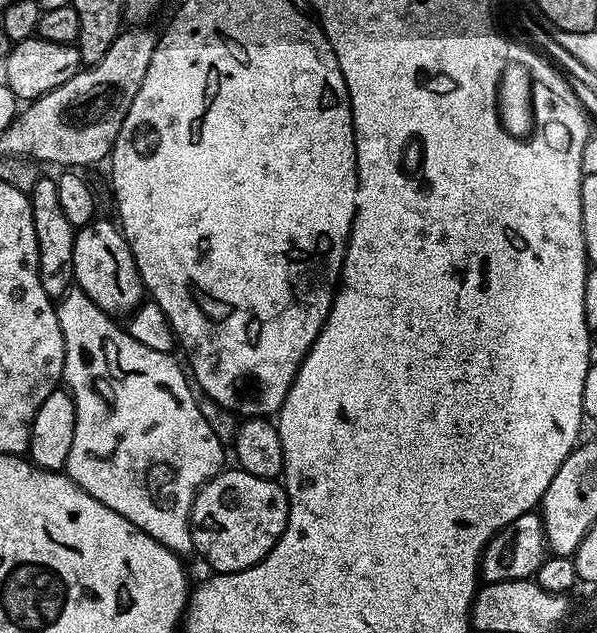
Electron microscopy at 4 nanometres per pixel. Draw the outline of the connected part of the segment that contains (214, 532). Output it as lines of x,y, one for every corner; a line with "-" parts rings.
240,467
222,470
197,489
197,497
191,509
191,531
196,555
201,555
213,567
214,573
242,572
258,562
277,545
289,520
289,497
277,480
264,480
255,474
247,474

